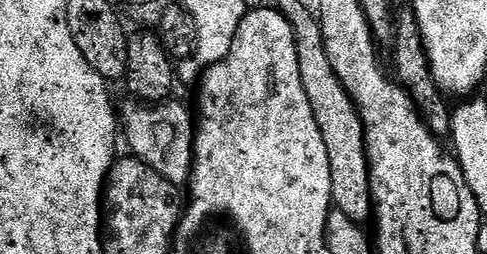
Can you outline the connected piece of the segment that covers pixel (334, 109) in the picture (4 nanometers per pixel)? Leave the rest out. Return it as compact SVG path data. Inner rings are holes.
M313 26L307 31L299 30L294 40L304 93L312 105L314 120L328 149L328 161L332 171L333 206L350 219L362 221L362 218L366 214L369 216L372 211L370 165L366 157L362 118L358 116L358 108L350 100L350 95L343 89L342 82L338 80L328 61L321 26Z

